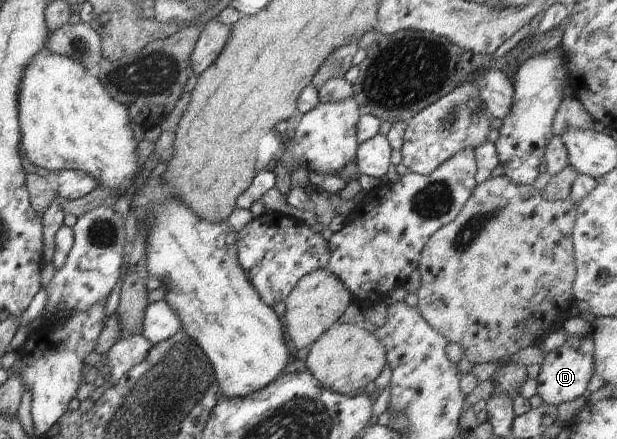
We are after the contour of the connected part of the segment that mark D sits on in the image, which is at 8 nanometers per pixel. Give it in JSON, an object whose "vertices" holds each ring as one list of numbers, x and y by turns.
{"vertices":[[590,335,582,338,569,336,563,346,546,353,536,379,538,394,545,403,554,406,561,405,565,401,573,401,587,391,587,385,594,371,594,343]]}

